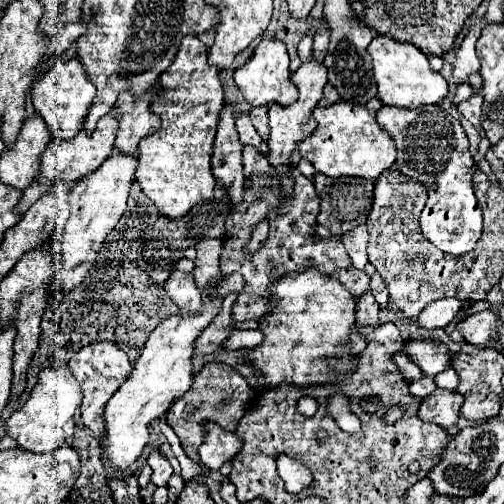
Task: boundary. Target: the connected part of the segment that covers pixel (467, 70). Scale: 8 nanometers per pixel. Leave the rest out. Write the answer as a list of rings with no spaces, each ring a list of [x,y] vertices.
[[[485,17],[477,19],[475,25],[469,29],[467,37],[463,39],[461,47],[457,49],[457,59],[455,59],[455,69],[453,69],[453,77],[457,79],[457,83],[463,83],[467,81],[467,77],[471,73],[477,73],[479,71],[479,57],[475,53],[475,41],[479,39],[481,35],[481,29],[487,25]]]

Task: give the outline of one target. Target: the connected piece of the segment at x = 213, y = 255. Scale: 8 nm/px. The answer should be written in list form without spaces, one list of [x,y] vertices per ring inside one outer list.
[[[205,239],[199,241],[195,245],[197,249],[197,257],[195,257],[195,281],[197,287],[201,291],[207,289],[207,283],[211,283],[211,279],[221,279],[221,269],[219,269],[219,259],[221,259],[221,251],[223,251],[223,239]]]

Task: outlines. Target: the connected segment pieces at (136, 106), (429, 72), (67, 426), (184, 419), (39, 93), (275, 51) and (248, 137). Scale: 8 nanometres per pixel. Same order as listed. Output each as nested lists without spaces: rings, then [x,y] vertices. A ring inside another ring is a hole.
[[[157,87],[145,93],[143,97],[121,93],[121,97],[117,99],[115,107],[121,111],[121,115],[119,115],[115,147],[119,149],[119,153],[137,155],[139,141],[149,133],[155,133],[157,129],[161,129],[161,119],[149,109],[149,101],[155,95],[157,95]]]
[[[375,37],[367,51],[373,57],[375,81],[377,81],[379,99],[383,105],[417,109],[421,105],[441,103],[447,97],[447,93],[449,93],[447,81],[443,79],[441,73],[437,73],[429,67],[427,55],[421,53],[415,45],[399,43],[399,41],[393,41],[391,37]]]
[[[69,367],[47,368],[39,373],[37,385],[31,391],[27,403],[21,411],[13,413],[7,421],[7,435],[13,437],[25,451],[49,453],[55,451],[63,441],[73,439],[75,411],[82,401],[82,391],[77,380],[71,375]]]
[[[207,363],[193,377],[191,389],[171,405],[169,413],[165,413],[165,417],[167,417],[169,427],[181,439],[181,447],[187,453],[187,457],[199,463],[199,459],[195,459],[195,455],[197,455],[197,447],[201,445],[201,439],[205,437],[203,421],[215,421],[225,431],[235,431],[239,419],[243,417],[243,413],[251,405],[253,395],[255,393],[251,389],[251,385],[247,383],[245,377],[241,377],[237,373],[235,367],[225,365],[225,363]]]
[[[71,59],[67,63],[57,63],[31,89],[31,101],[35,113],[45,119],[47,127],[51,129],[51,137],[57,141],[73,139],[83,129],[83,121],[89,113],[93,97],[95,97],[95,87],[83,73],[83,65],[77,59]]]
[[[263,39],[253,57],[235,71],[233,75],[237,87],[241,89],[243,97],[247,99],[249,105],[259,107],[259,105],[269,105],[269,103],[279,103],[279,105],[291,105],[297,99],[297,87],[291,81],[291,71],[289,71],[289,55],[287,47],[279,39]]]
[[[241,113],[241,115],[237,117],[235,125],[237,125],[237,133],[239,133],[239,137],[241,137],[241,143],[243,143],[243,145],[253,145],[253,147],[259,147],[259,145],[261,145],[261,137],[257,135],[255,127],[251,125],[249,115]]]

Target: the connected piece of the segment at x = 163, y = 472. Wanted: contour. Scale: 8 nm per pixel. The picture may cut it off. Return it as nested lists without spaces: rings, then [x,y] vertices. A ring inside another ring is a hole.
[[[151,451],[151,453],[147,455],[147,463],[149,463],[149,467],[153,469],[151,483],[157,485],[157,487],[161,487],[161,485],[165,487],[167,481],[169,481],[169,477],[174,473],[171,463],[167,461],[167,457],[161,455],[159,451]]]

